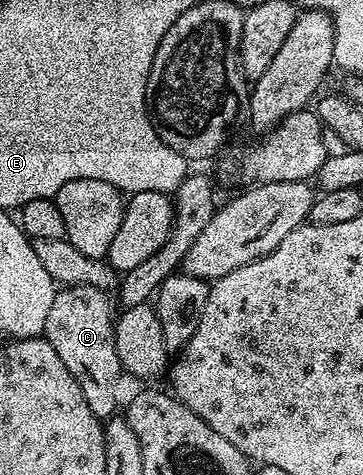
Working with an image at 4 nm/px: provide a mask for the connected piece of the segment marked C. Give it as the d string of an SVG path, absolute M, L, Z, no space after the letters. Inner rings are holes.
M66 286L58 289L55 300L51 300L51 312L47 312L47 324L45 325L44 338L55 348L59 360L63 360L63 365L67 367L67 372L75 376L75 384L83 388L83 396L87 404L91 404L91 412L102 420L114 417L117 406L117 385L123 379L121 361L117 351L117 341L113 335L115 329L115 310L109 303L110 295L106 291L91 286Z

